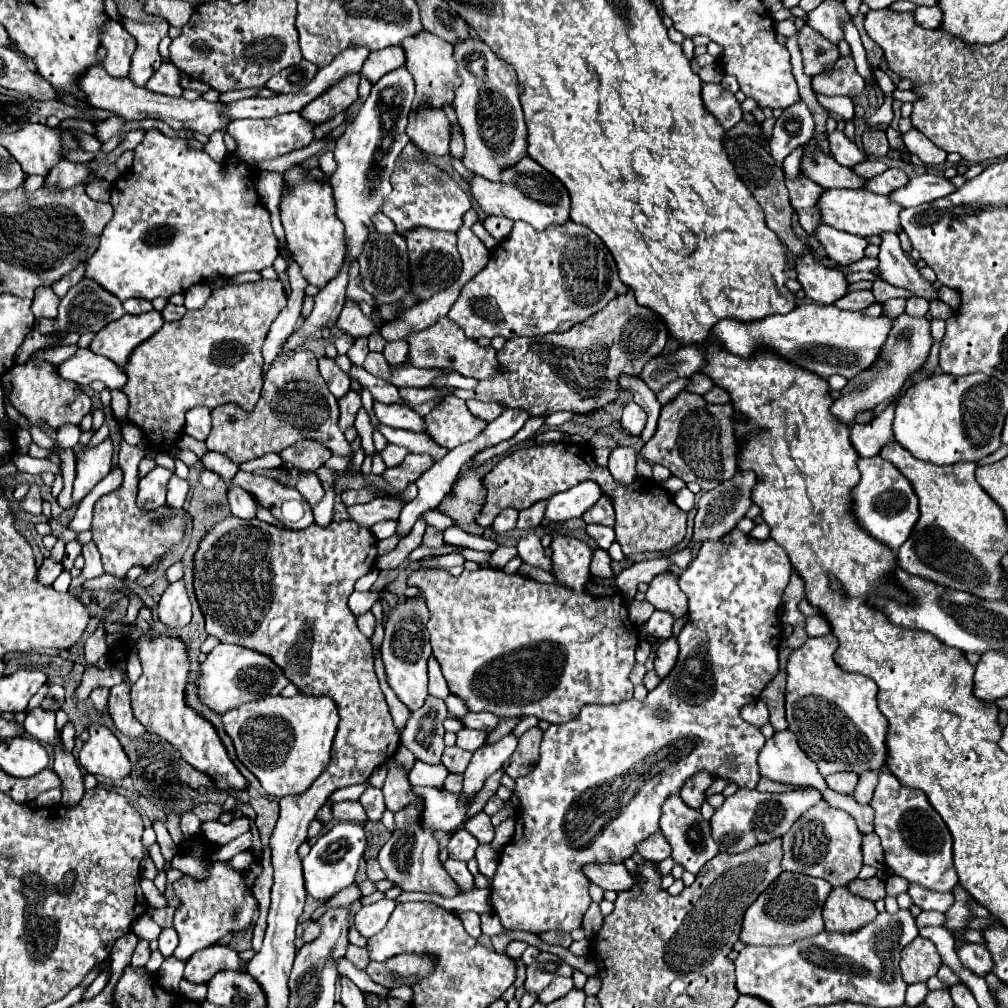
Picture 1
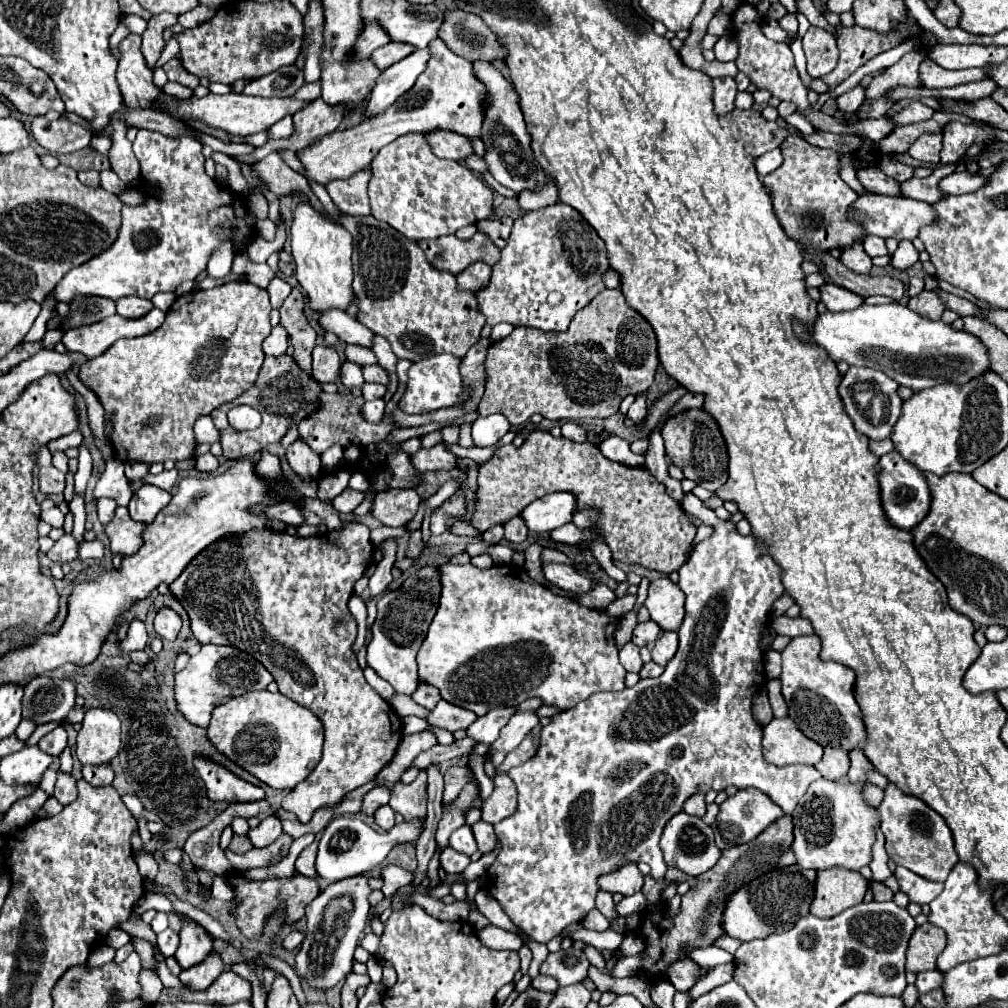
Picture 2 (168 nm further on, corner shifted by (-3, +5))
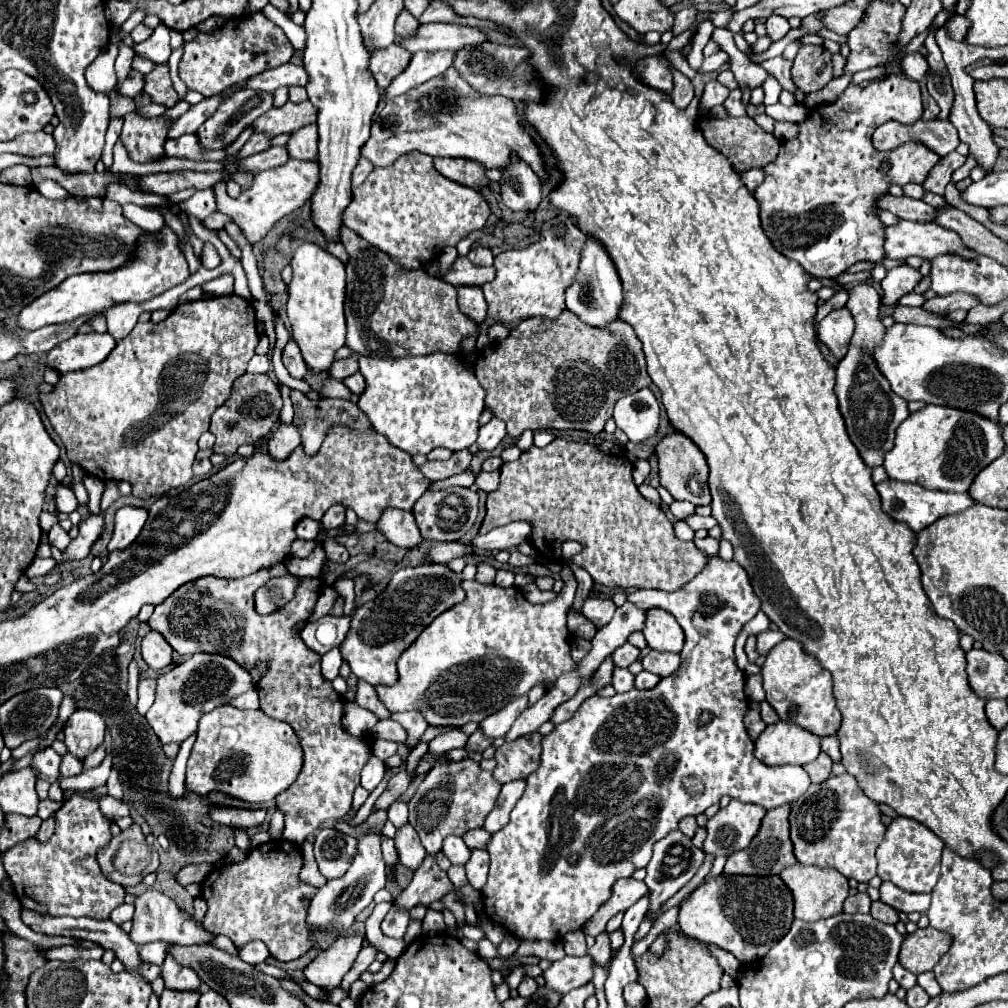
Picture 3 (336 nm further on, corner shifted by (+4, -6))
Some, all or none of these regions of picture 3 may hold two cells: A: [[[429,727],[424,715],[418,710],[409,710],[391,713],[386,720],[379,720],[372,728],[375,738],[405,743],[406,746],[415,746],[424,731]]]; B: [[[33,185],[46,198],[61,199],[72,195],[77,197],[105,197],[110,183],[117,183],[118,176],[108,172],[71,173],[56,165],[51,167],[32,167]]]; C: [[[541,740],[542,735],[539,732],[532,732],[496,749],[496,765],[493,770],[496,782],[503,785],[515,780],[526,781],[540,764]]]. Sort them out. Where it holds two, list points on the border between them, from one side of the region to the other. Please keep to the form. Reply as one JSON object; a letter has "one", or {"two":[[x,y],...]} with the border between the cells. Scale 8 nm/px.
{"A":{"two":[[390,717],[395,719],[406,730],[407,739],[405,743]]},"B":{"two":[[37,186],[46,179],[52,179],[69,194]]},"C":"one"}

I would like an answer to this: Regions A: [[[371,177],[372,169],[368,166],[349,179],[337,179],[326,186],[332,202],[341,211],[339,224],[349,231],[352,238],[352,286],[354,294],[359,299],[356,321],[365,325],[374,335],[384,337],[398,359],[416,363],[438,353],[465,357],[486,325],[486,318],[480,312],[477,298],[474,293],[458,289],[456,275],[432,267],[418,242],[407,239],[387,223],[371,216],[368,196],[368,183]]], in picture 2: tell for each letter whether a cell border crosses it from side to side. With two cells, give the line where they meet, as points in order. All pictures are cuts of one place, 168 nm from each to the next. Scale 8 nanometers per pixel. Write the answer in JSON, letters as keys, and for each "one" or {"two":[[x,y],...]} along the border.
{"A":{"two":[[341,212],[343,211],[348,214],[370,214]]}}

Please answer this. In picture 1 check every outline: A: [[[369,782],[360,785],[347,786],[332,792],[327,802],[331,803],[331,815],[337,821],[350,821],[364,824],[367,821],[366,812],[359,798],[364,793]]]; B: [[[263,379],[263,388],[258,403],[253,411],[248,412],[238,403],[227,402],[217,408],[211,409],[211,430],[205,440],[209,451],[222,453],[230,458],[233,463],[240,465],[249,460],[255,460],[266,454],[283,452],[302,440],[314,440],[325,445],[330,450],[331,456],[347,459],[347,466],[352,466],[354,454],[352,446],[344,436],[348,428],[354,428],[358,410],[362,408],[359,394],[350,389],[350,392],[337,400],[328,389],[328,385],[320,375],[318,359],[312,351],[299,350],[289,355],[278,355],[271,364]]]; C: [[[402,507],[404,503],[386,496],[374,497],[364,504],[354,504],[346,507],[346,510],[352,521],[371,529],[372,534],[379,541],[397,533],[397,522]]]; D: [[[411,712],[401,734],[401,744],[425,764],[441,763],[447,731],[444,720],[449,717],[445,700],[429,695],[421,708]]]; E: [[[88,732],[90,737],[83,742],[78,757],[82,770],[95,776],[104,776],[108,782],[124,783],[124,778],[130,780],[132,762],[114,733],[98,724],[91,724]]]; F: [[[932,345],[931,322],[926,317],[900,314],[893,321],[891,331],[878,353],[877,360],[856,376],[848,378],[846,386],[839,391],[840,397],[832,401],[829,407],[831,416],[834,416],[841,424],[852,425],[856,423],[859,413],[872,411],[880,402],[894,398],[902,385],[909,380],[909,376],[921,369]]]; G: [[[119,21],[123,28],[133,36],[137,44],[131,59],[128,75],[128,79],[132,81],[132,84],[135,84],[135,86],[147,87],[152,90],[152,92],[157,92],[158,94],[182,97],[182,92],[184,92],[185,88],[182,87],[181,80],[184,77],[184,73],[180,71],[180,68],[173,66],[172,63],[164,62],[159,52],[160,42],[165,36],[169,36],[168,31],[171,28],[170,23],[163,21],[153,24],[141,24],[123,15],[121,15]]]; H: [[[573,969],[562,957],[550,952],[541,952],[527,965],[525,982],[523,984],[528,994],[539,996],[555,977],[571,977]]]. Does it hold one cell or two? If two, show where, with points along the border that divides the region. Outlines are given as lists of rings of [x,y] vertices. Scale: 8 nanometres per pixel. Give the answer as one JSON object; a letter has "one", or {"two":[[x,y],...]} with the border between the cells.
{"A":{"two":[[358,801],[340,800],[331,803]]},"B":{"two":[[338,400],[338,427],[343,433]]},"C":{"two":[[398,519],[378,521],[370,528]]},"D":"one","E":"one","F":"one","G":{"two":[[164,62],[147,80],[144,84],[145,86]]},"H":"one"}

